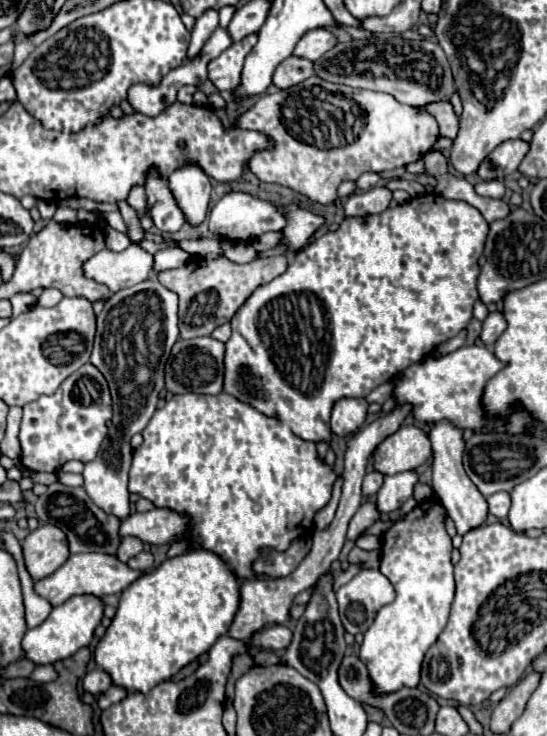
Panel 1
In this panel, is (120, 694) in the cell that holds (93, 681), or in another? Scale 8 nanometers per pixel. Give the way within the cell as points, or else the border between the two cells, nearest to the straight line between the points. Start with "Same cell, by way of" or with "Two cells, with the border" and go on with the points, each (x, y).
Two cells, with the border (97, 696), (101, 695), (101, 693), (104, 693), (105, 691), (108, 691), (109, 687), (111, 687), (111, 685), (114, 684)

